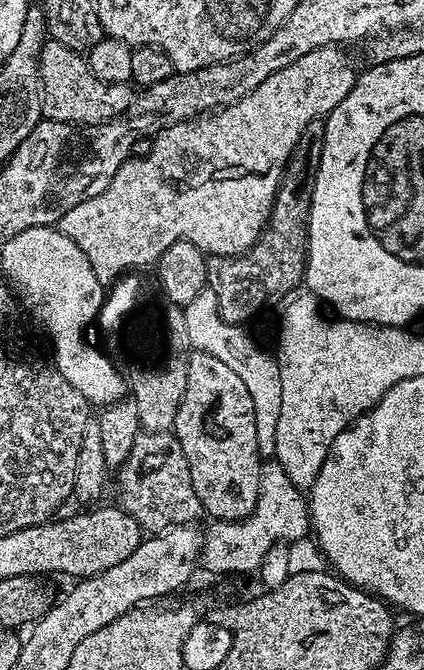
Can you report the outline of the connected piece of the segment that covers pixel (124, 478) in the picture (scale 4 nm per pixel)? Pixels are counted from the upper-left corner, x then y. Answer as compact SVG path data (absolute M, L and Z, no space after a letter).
M141 431L130 450L129 457L118 468L120 500L125 512L140 523L145 533L164 532L179 524L199 521L202 516L200 499L190 482L190 466L182 454L182 442L171 431Z

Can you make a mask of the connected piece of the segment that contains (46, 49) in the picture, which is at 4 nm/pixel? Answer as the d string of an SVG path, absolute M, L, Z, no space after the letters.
M45 39L40 48L38 63L40 111L45 120L57 120L67 124L105 124L107 120L123 117L132 107L134 92L127 83L107 84L104 80L94 78L88 68L87 59L81 53L62 46L62 42Z

